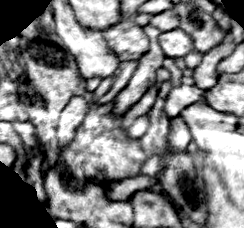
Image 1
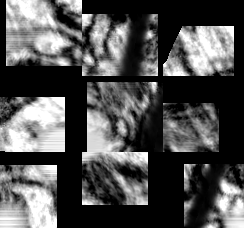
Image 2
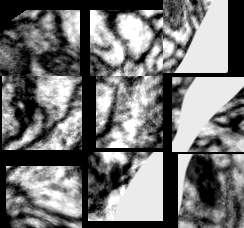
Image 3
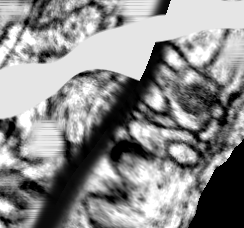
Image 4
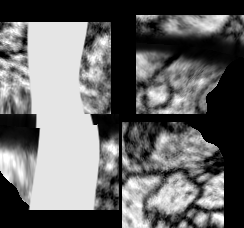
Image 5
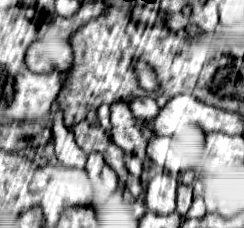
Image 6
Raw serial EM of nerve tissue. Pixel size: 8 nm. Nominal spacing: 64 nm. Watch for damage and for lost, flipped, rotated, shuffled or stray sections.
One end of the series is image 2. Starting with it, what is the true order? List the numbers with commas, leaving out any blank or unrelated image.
2, 3, 4, 1, 6, 5

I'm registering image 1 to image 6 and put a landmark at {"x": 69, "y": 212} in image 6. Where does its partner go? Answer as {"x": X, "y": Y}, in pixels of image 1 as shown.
{"x": 222, "y": 109}

